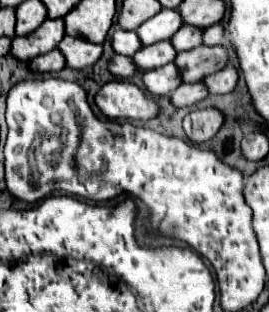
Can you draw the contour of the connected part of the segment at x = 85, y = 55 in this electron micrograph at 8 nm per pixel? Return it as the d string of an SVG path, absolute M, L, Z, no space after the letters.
M65 35L63 41L59 41L57 49L63 53L65 67L69 67L69 69L85 69L85 67L93 65L103 53L101 45L93 45L89 41L69 37L69 35Z

